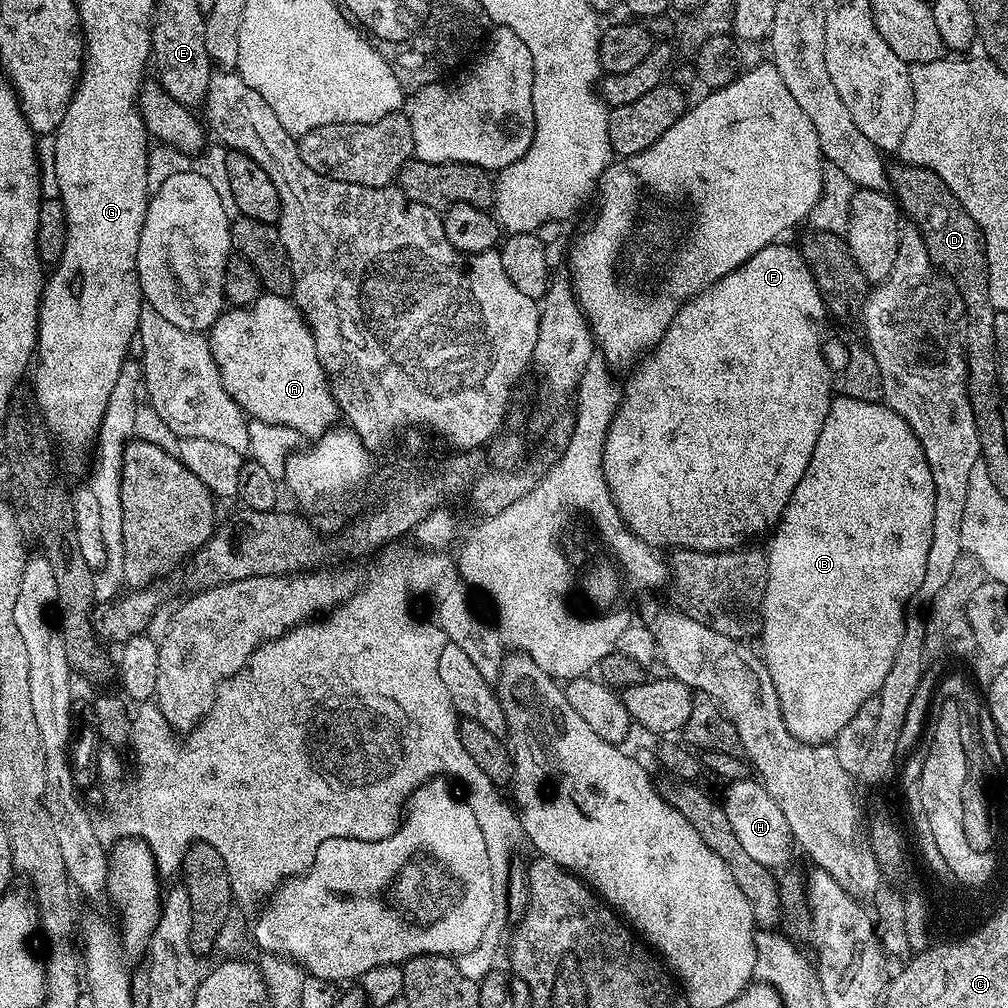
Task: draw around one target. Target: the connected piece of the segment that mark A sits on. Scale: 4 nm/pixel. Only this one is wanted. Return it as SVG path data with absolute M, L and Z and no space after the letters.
M261 294L249 308L229 307L212 323L206 337L222 386L248 418L290 427L301 437L311 438L323 436L337 423L336 399L318 358L312 330L289 297Z

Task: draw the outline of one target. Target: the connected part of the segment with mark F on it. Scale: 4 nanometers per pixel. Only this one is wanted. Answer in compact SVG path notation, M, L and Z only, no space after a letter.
M784 243L767 244L750 257L743 268L726 274L685 302L660 341L631 369L633 372L628 385L623 385L604 443L604 477L616 509L624 519L624 527L660 550L691 548L693 552L726 552L737 545L744 546L755 541L752 539L763 532L771 533L779 524L780 515L784 513L798 482L802 482L808 459L818 442L818 434L822 434L822 422L826 422L830 397L834 392L834 380L824 360L820 328L816 325L820 315L825 315L826 305L799 247L792 245L791 248Z

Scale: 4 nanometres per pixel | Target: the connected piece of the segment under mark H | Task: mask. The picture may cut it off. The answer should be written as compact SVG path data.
M756 778L733 780L727 788L728 793L722 796L722 807L726 818L730 818L738 846L750 854L754 862L762 862L762 866L773 870L783 869L789 863L788 855L794 852L794 841L790 826L786 826L786 818L782 810L778 810L774 798L766 794L763 784Z

